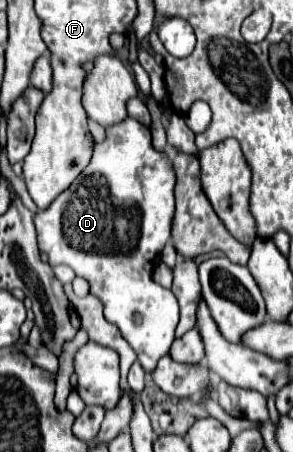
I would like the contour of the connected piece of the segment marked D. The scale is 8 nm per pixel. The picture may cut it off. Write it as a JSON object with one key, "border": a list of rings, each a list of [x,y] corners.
{"border":[[[134,119],[106,127],[106,139],[94,143],[88,167],[48,209],[34,215],[40,253],[48,255],[52,267],[68,265],[90,283],[90,293],[104,303],[104,317],[118,325],[146,373],[168,353],[178,325],[174,293],[152,281],[152,267],[170,239],[172,217],[172,163],[152,147],[150,129]]]}

